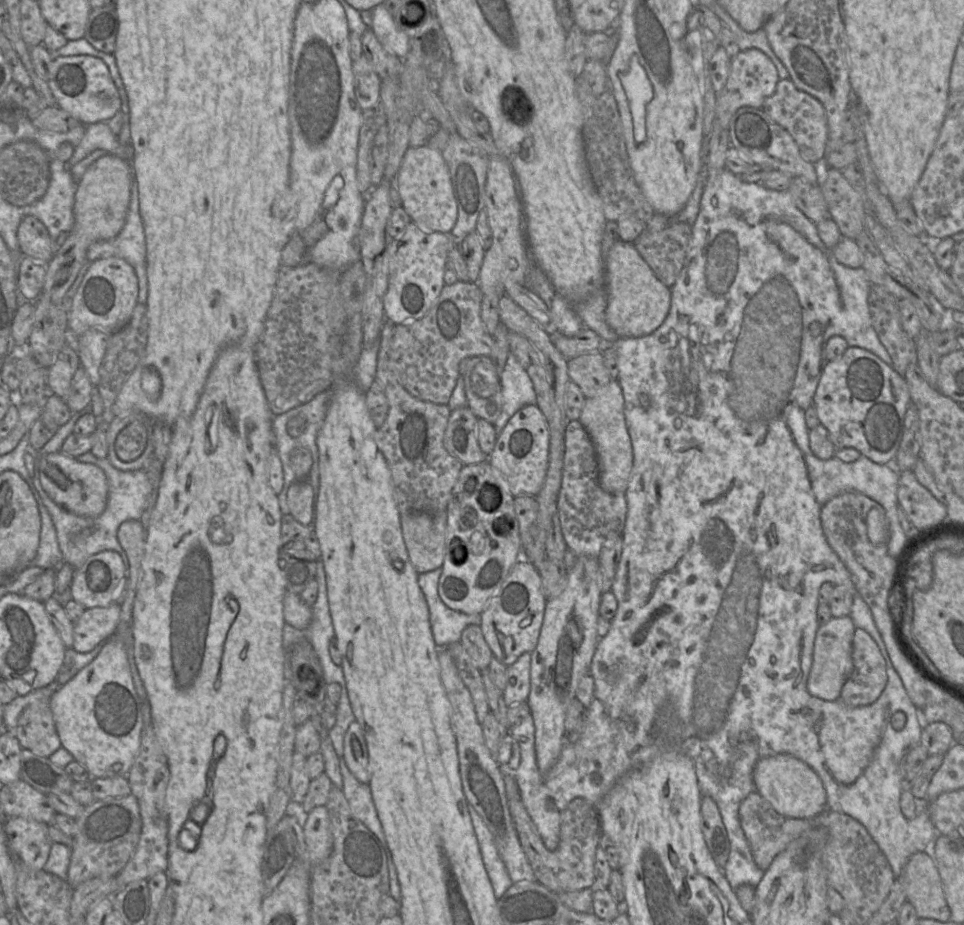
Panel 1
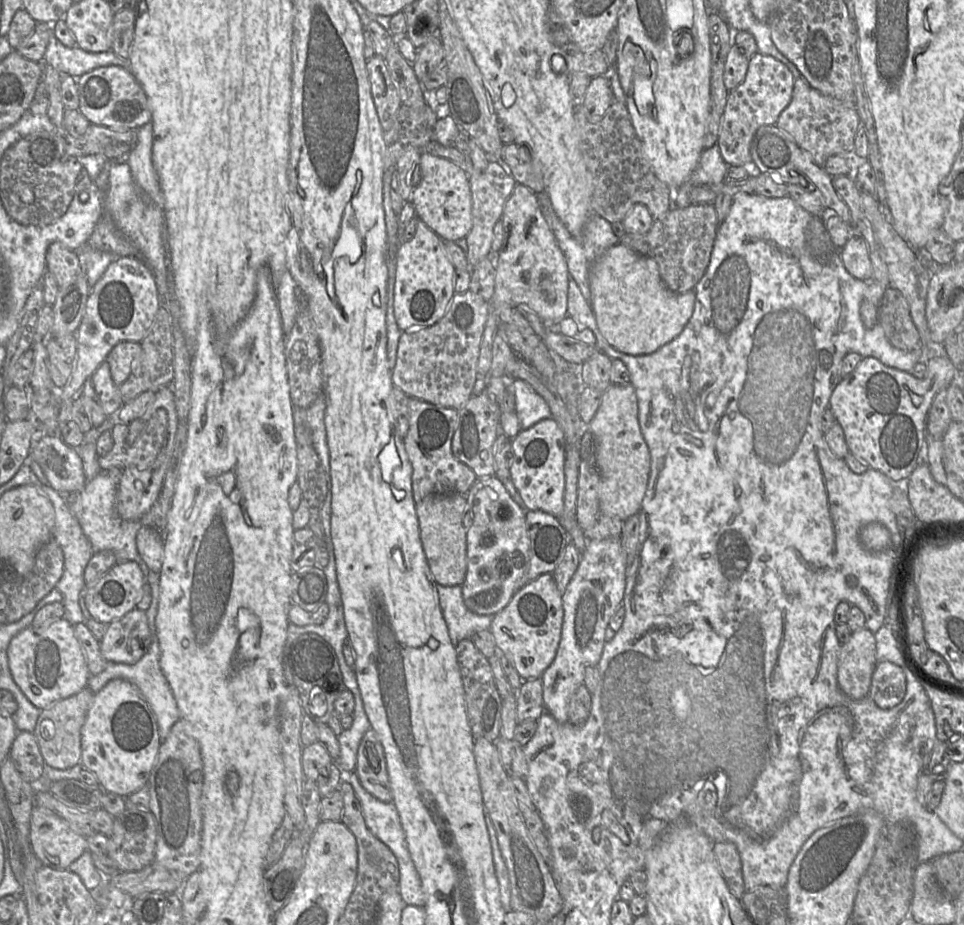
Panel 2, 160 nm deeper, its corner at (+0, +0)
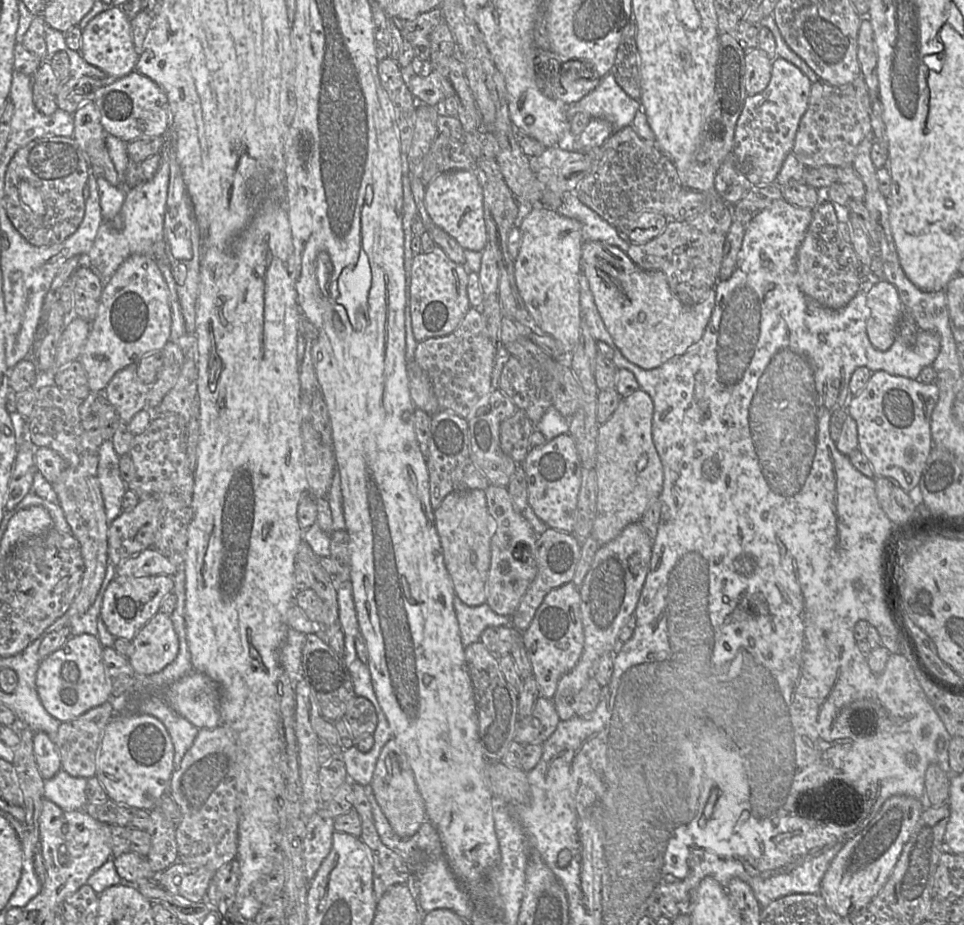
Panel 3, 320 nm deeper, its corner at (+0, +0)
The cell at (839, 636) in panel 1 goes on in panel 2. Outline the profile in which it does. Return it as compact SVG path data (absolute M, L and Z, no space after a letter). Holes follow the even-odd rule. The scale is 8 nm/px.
M867 628L853 632L849 641L840 646L837 672L839 688L851 699L866 697L876 664L874 634Z

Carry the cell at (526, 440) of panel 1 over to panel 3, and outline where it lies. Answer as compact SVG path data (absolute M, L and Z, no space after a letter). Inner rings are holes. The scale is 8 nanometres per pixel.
M561 434L542 447L531 448L521 463L527 480L528 503L536 516L549 528L574 534L582 464L569 434Z

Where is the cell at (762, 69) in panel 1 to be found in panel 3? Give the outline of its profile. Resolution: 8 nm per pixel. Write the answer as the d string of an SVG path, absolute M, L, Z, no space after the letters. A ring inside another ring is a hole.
M777 57L771 79L760 93L747 96L738 118L731 157L748 186L774 184L788 154L792 153L800 120L808 108L812 82L792 63Z

